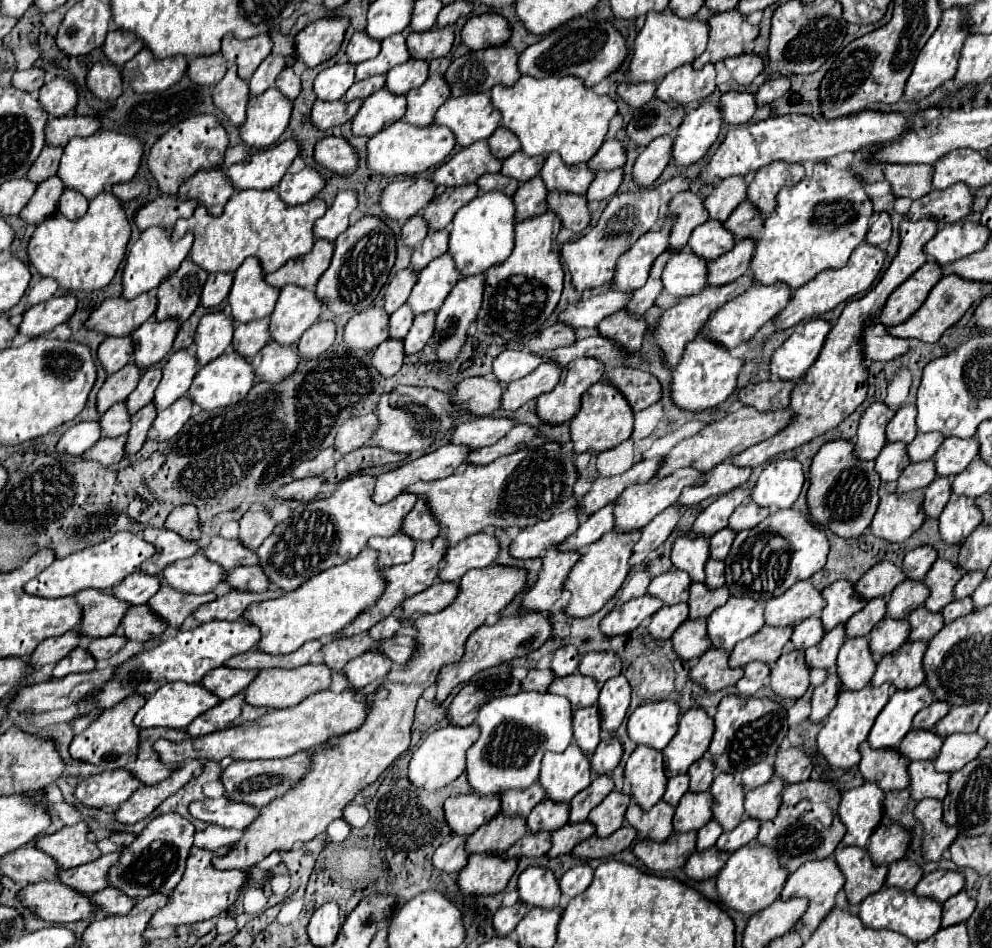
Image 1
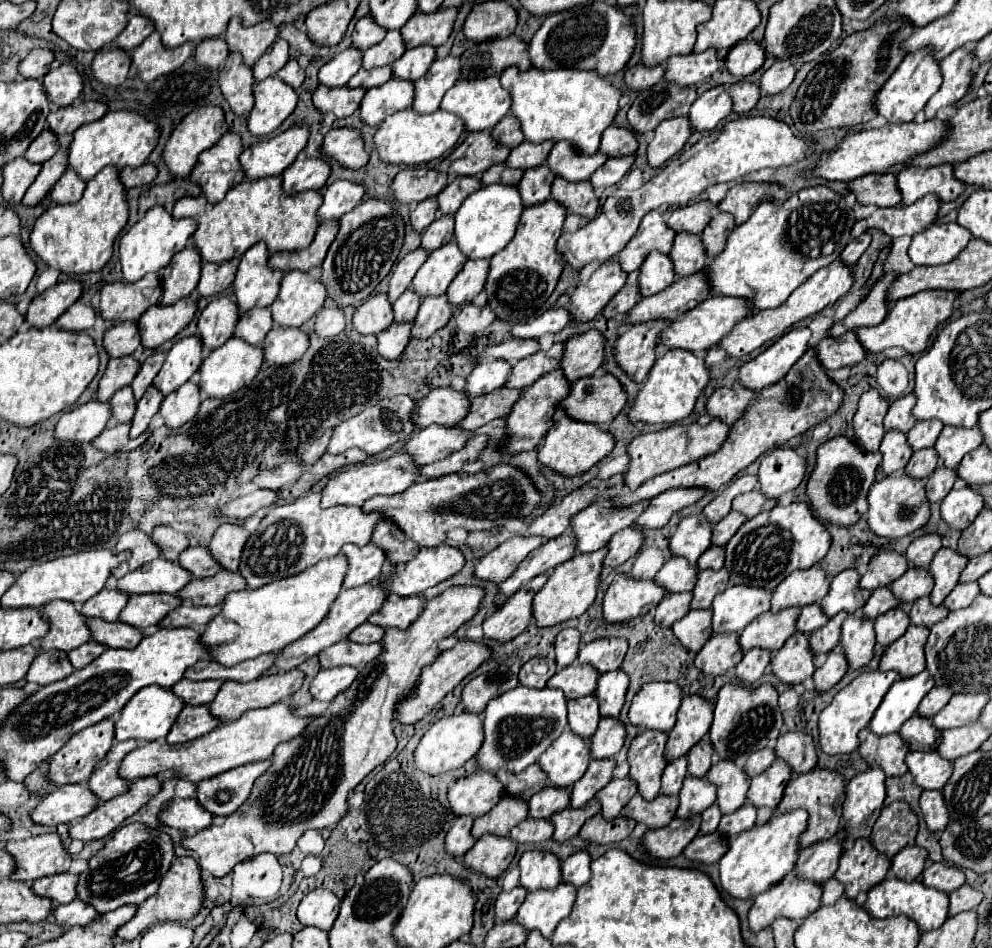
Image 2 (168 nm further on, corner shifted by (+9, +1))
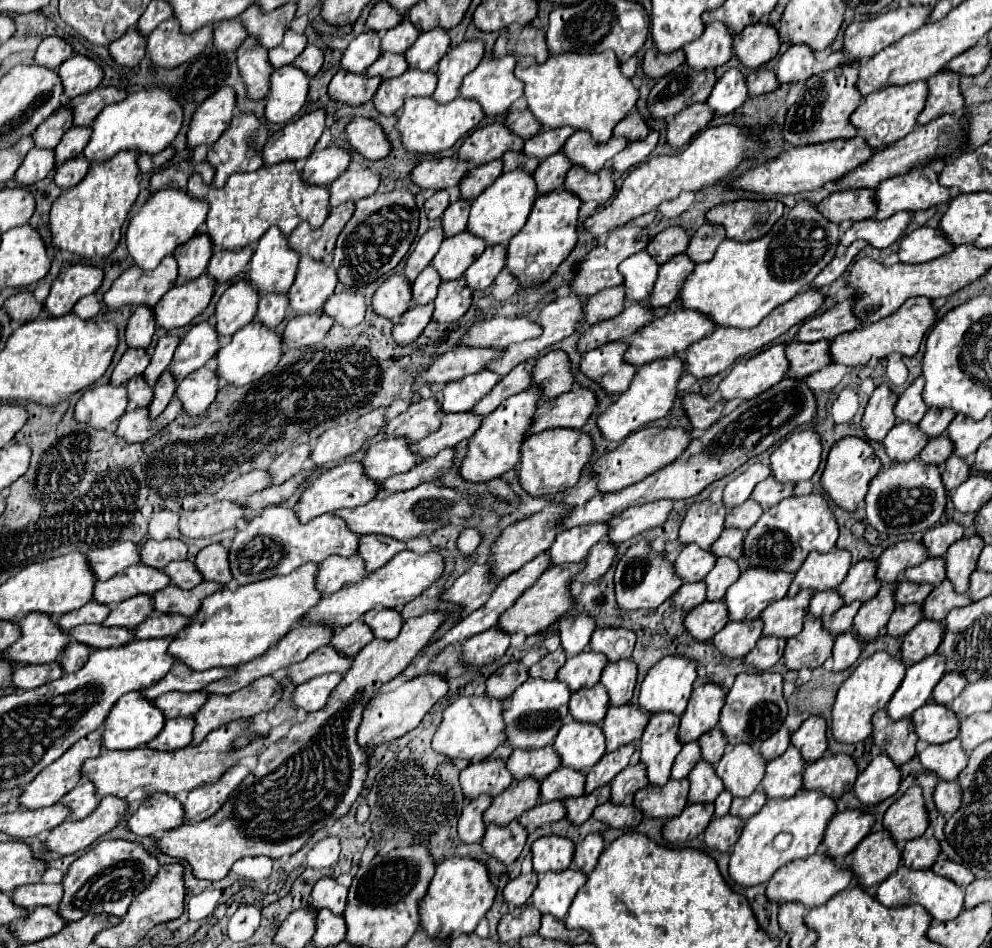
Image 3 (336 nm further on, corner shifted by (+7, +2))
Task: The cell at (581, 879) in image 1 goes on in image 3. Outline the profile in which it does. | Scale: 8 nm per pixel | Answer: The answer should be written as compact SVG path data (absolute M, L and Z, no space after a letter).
M590 833L580 845L576 845L574 867L588 875L596 867L600 853L602 853L602 835Z

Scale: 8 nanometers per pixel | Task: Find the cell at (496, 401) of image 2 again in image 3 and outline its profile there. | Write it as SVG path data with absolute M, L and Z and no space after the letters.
M464 411L464 413L446 413L442 417L442 427L422 441L414 443L414 451L418 451L424 459L430 459L432 455L440 453L446 447L456 447L460 441L470 439L476 429L482 425L482 415L474 411Z

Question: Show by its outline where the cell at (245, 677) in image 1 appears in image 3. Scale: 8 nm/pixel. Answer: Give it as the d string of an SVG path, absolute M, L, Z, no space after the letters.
M170 691L160 695L154 703L164 711L166 719L172 719L180 715L196 715L196 711L206 703L206 699L208 699L206 691L196 691L196 693Z

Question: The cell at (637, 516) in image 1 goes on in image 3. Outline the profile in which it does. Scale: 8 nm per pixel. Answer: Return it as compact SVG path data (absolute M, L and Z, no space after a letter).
M592 523L558 531L554 545L548 549L552 563L560 565L560 563L584 561L590 549L598 541L602 541L608 535L608 531L610 531L608 523Z

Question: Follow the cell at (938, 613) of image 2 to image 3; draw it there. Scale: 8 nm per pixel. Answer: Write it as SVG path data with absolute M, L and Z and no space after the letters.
M942 581L924 601L924 617L932 619L932 621L944 621L944 617L948 615L948 611L956 609L956 607L964 607L968 605L970 599L968 595L956 595L952 585L948 581Z

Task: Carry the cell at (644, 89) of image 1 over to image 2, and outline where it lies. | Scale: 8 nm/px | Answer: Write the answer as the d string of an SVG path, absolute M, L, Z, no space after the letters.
M636 64L632 68L628 68L628 72L624 74L624 82L634 88L634 90L642 90L648 86L654 86L660 78L664 76L664 68L646 68L644 64Z

